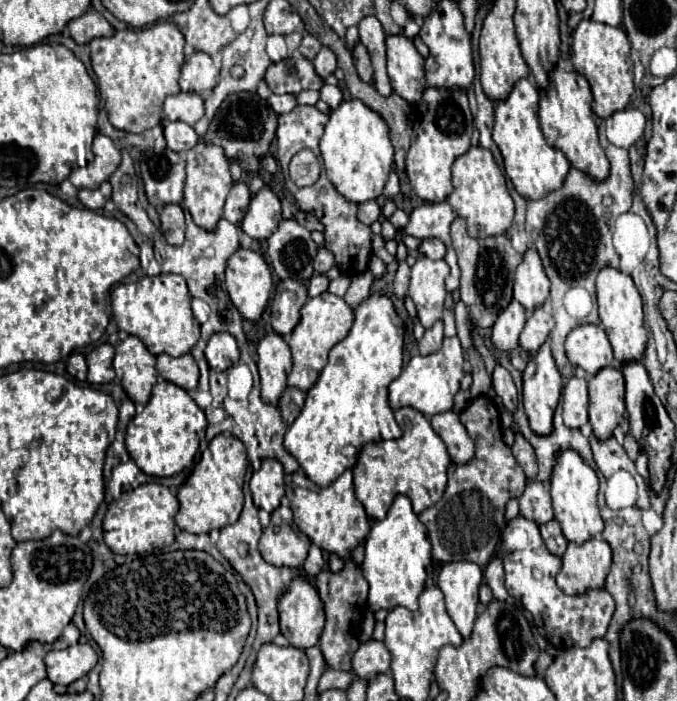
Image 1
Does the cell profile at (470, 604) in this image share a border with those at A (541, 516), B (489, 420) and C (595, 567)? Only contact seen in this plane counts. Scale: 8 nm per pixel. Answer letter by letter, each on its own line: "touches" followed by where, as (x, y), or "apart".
A: apart
B: touches (463, 560)
C: apart

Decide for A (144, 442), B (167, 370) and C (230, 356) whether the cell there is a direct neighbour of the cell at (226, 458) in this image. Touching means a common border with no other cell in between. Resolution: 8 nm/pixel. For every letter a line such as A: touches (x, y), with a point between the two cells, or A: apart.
A: touches (194, 461)
B: apart
C: apart

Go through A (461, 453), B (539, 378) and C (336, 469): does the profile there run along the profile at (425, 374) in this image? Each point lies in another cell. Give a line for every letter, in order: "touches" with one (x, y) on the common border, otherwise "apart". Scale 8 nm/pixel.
A: touches (440, 412)
B: apart
C: touches (388, 387)

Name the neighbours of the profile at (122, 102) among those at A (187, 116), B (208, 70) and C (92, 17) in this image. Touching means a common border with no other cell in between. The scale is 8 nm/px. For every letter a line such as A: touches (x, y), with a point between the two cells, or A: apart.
A: touches (164, 101)
B: touches (179, 76)
C: touches (101, 37)

